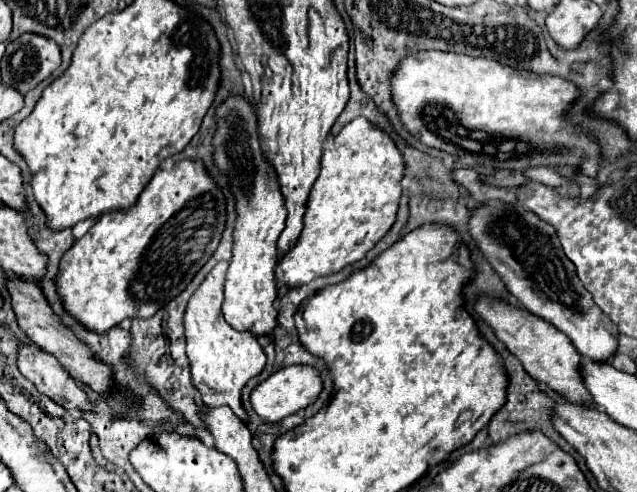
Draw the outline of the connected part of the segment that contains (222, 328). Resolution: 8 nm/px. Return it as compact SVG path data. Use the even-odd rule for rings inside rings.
M220 261L200 283L196 293L190 297L186 313L184 313L184 329L186 329L186 353L192 367L192 381L202 395L202 401L210 407L228 405L232 411L246 421L246 413L240 403L242 387L248 379L258 375L266 363L264 349L256 341L256 337L248 331L236 331L230 327L222 315L222 299L224 299L224 275L228 261Z

